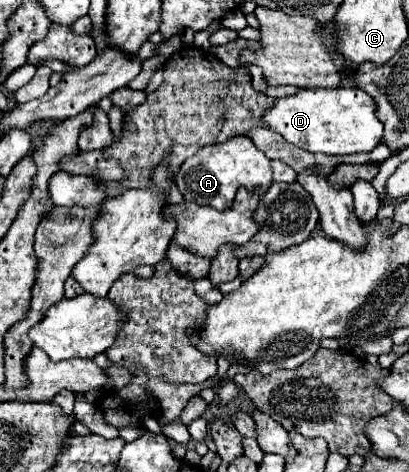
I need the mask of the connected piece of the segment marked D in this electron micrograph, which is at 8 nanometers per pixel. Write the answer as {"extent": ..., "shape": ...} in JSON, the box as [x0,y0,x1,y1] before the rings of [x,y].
{"extent":[263,88,383,154],"shape":[[[359,88],[333,90],[299,90],[293,96],[277,98],[263,114],[265,128],[281,134],[287,142],[323,154],[355,154],[371,152],[383,136],[383,124],[375,116],[375,104],[369,94]]]}

